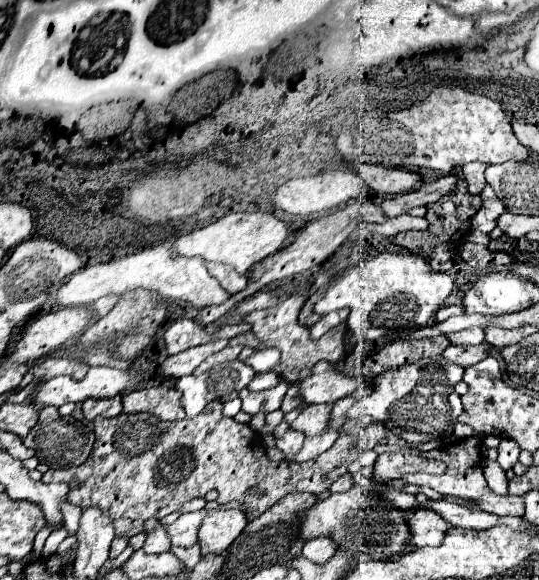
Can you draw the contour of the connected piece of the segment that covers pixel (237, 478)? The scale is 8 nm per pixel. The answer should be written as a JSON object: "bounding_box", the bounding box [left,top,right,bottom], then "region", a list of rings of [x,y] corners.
{"bounding_box":[43,401,361,535],"region":[[[213,401],[209,403],[195,419],[183,421],[159,421],[149,413],[121,413],[113,419],[97,417],[95,419],[95,447],[93,453],[85,463],[79,467],[69,469],[49,469],[43,475],[43,483],[51,481],[65,481],[69,485],[69,501],[79,507],[99,507],[101,511],[109,511],[115,519],[115,533],[117,535],[135,535],[143,531],[147,519],[157,517],[163,519],[165,515],[179,511],[183,503],[205,497],[211,489],[219,491],[219,503],[229,503],[239,499],[247,503],[247,519],[257,519],[269,507],[273,507],[281,497],[293,491],[309,491],[309,493],[323,493],[335,483],[341,475],[347,473],[349,465],[361,455],[357,447],[357,439],[353,435],[343,435],[335,441],[331,449],[321,453],[315,459],[305,463],[289,463],[289,461],[271,461],[263,449],[263,443],[257,439],[257,433],[235,419],[223,415],[223,403]]]}

